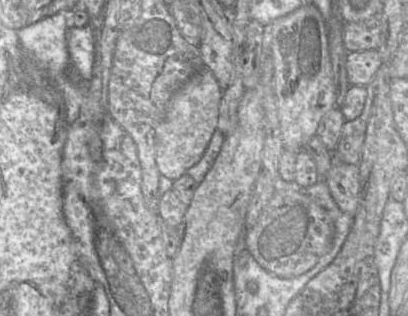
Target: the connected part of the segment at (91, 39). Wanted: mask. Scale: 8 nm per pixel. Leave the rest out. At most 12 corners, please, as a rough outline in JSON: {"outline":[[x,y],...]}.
{"outline":[[90,25],[71,27],[71,64],[87,83],[92,79],[95,36]]}

